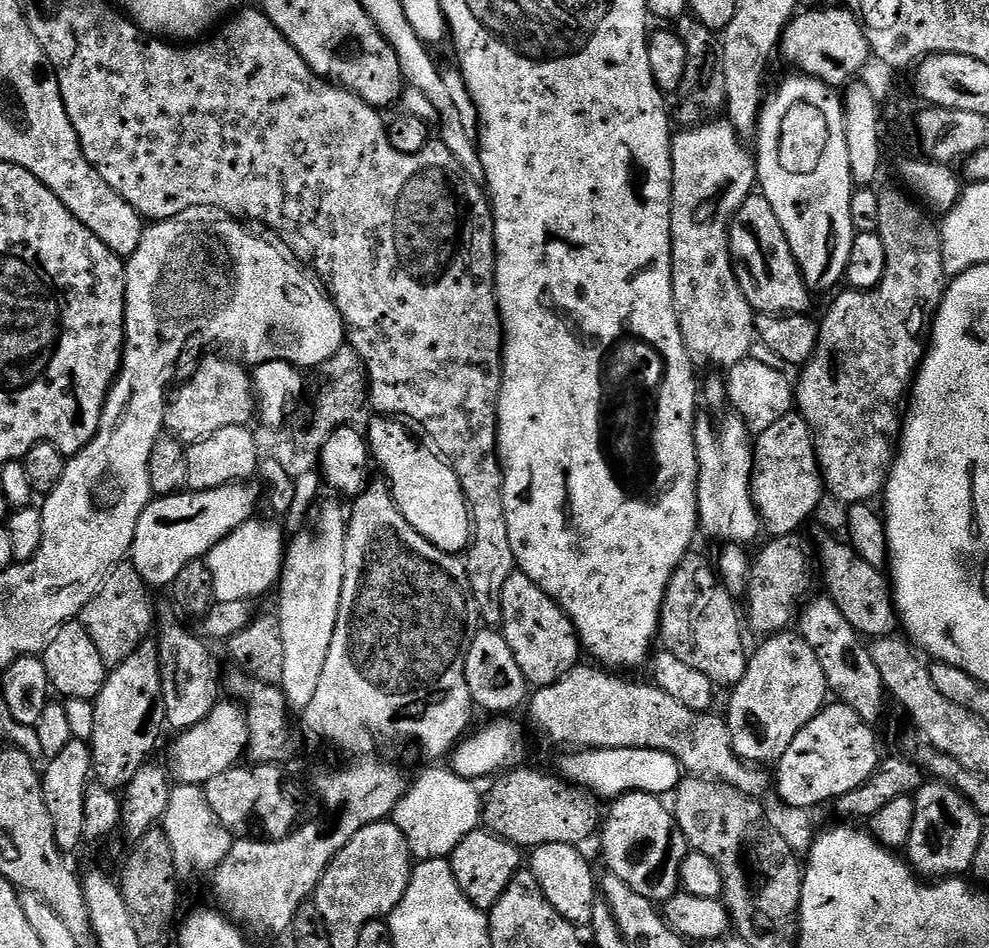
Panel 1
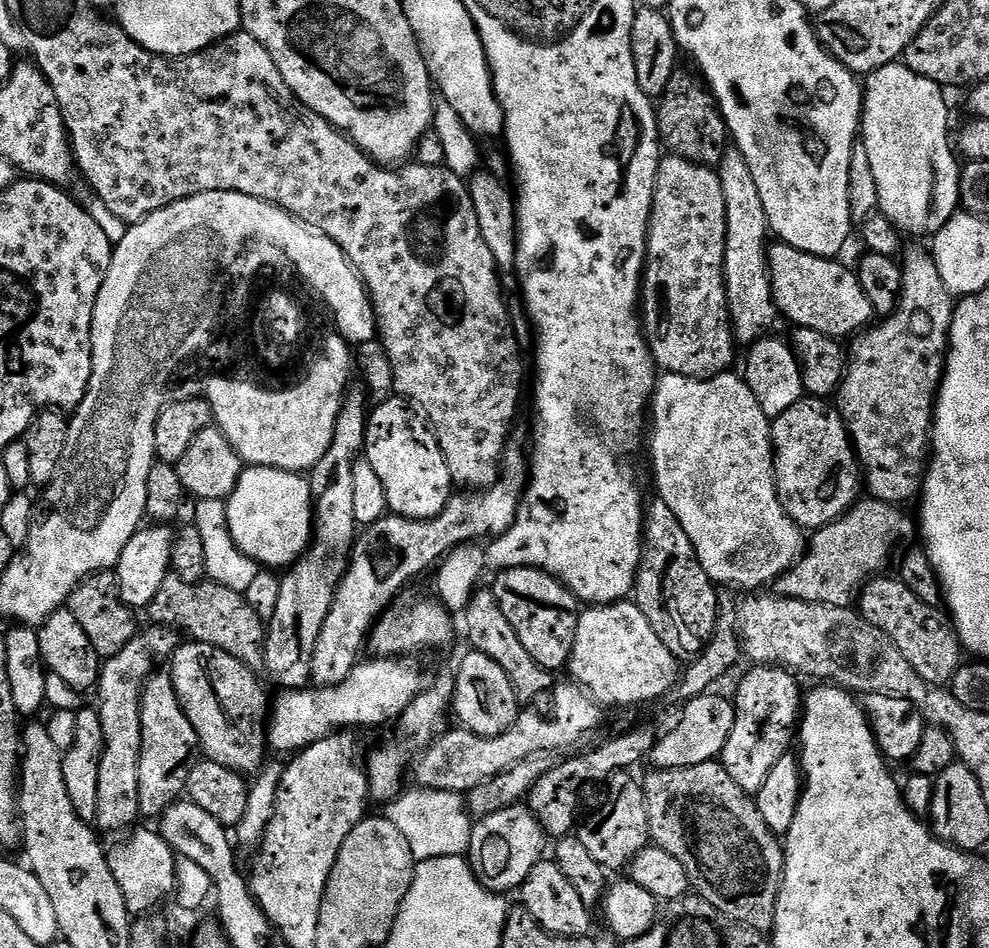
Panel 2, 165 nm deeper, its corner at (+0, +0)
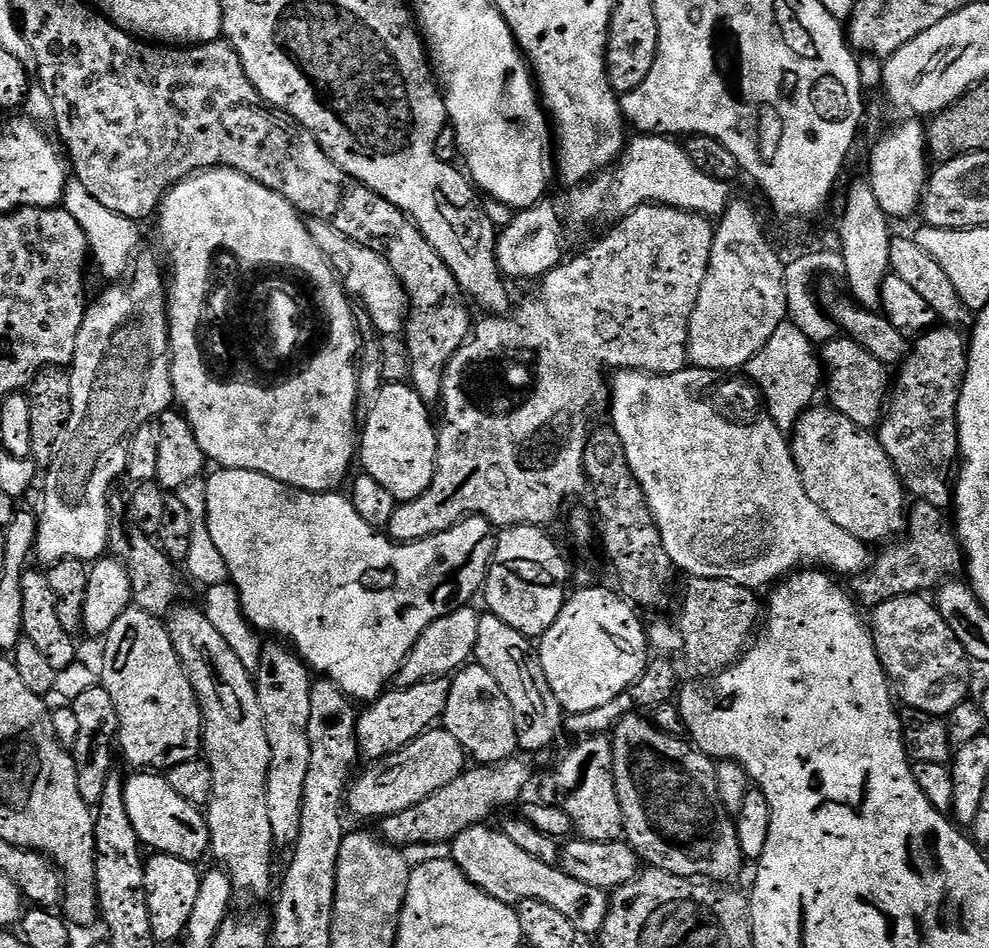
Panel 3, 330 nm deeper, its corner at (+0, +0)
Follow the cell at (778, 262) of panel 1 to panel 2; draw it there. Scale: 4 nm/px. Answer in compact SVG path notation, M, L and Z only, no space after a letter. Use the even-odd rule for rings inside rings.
M776 242L771 245L768 249L768 273L772 279L772 293L774 294L774 300L776 302L776 311L781 317L784 316L792 323L792 326L796 328L805 328L806 330L818 330L818 334L826 334L827 336L833 336L835 340L843 341L844 336L847 338L855 337L857 334L865 331L873 323L874 313L870 306L870 298L866 298L866 290L862 290L862 282L860 281L859 275L855 271L852 272L844 264L839 264L841 261L836 258L829 258L827 256L811 256L806 254L802 250L798 250L794 246L785 244L783 242Z

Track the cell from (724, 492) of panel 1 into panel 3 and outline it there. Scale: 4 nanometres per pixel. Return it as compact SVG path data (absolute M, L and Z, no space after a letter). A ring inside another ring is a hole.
M689 366L682 369L681 372L675 372L669 376L654 376L651 372L620 370L610 380L610 417L612 416L610 427L613 432L618 434L618 438L622 438L622 446L626 450L626 462L630 466L634 478L638 478L638 482L642 486L648 508L662 534L662 544L666 552L670 554L673 565L679 571L681 568L682 571L689 572L687 575L692 578L729 580L753 590L760 590L763 584L768 584L771 580L781 579L780 581L783 581L785 577L795 573L799 568L812 570L817 566L823 566L832 574L837 574L836 572L852 572L851 574L867 572L874 560L873 553L868 553L871 552L869 545L854 538L854 534L846 534L846 530L842 530L842 526L834 526L834 522L830 522L830 518L826 518L826 514L822 514L821 508L810 500L810 494L806 492L806 486L802 484L800 471L792 457L789 437L771 420L757 389L743 379L741 379L742 381L732 379L736 378L709 368Z

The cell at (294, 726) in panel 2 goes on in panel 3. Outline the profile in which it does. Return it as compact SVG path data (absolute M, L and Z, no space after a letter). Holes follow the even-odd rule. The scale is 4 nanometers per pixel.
M465 606L456 608L450 614L430 622L426 630L414 642L410 654L404 659L404 665L396 676L395 683L402 688L409 688L423 680L439 680L451 677L465 667L476 655L476 643L478 642L478 622L481 618L475 607Z

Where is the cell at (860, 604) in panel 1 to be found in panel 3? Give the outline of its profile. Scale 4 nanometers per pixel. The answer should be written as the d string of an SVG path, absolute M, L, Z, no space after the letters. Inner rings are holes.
M927 595L899 596L882 602L871 613L870 628L876 652L889 681L905 700L909 709L941 718L951 717L963 700L969 699L973 661L969 660L962 642L946 626L942 614Z

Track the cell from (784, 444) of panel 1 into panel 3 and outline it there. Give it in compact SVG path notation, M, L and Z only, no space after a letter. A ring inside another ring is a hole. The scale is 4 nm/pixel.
M823 407L808 408L790 436L792 457L810 500L834 526L842 526L846 534L854 534L866 545L875 546L879 540L888 542L899 537L906 528L910 500L894 462L890 462L880 444L879 435L854 426L850 418L835 408Z

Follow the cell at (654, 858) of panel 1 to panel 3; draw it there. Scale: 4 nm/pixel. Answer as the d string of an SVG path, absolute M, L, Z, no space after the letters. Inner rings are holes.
M607 735L590 736L576 742L576 745L565 754L564 761L556 772L556 788L560 791L558 803L570 818L575 835L579 839L590 842L610 842L623 837L622 806L618 802L616 779L612 773L612 742ZM572 772L580 772L580 776L572 777Z

